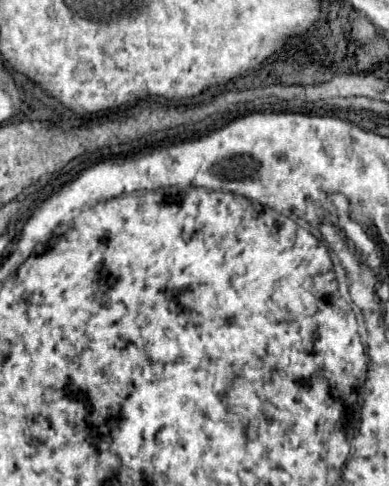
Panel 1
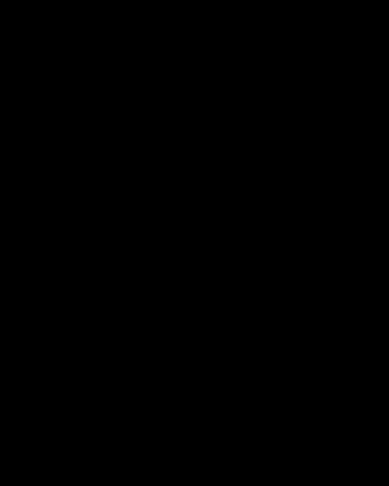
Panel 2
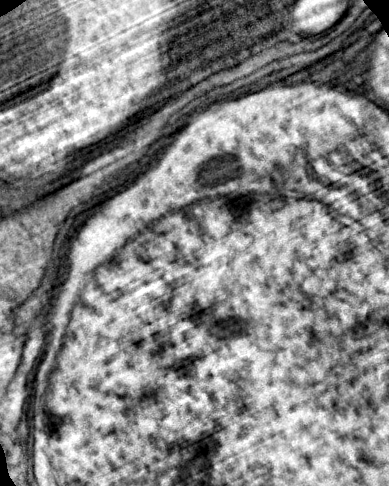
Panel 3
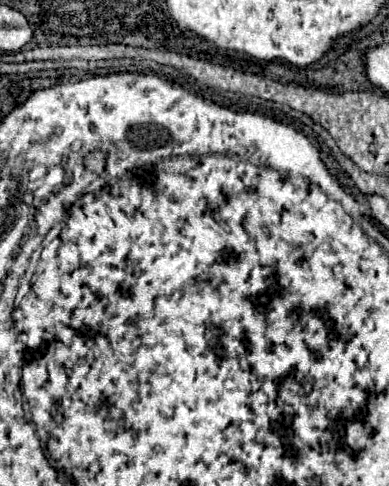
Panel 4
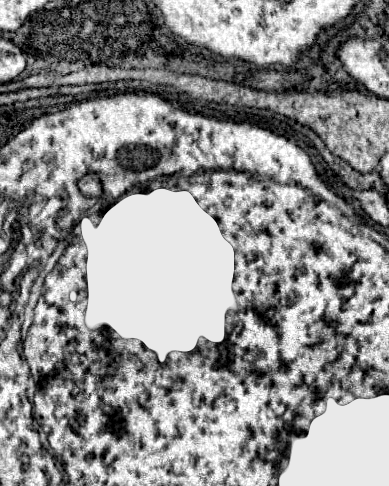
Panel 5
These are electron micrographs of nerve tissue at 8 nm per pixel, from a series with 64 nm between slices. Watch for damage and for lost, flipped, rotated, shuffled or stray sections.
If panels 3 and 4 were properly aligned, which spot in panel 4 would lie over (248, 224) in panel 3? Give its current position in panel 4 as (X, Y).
(145, 197)

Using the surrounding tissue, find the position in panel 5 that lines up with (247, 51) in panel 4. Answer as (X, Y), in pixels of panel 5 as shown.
(236, 63)

